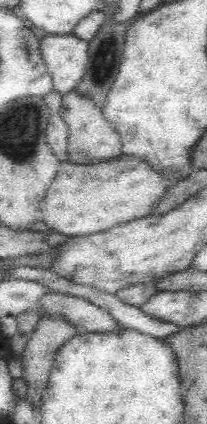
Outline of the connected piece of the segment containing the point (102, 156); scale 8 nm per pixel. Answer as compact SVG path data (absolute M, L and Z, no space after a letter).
M70 92L62 97L62 105L58 112L65 118L68 125L66 160L79 165L105 163L119 158L122 153L122 143L119 134L103 116L102 110L89 98Z

